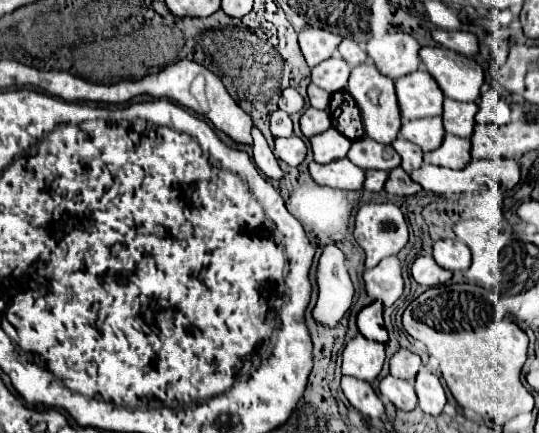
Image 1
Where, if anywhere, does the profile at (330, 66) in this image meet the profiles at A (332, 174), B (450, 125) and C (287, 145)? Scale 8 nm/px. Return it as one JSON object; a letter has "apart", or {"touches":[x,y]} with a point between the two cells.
{"A":"apart","B":"apart","C":"apart"}

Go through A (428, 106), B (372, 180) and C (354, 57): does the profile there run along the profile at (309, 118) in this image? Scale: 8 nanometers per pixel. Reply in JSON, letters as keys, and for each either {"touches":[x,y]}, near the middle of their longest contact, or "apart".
{"A":"apart","B":"apart","C":"apart"}

